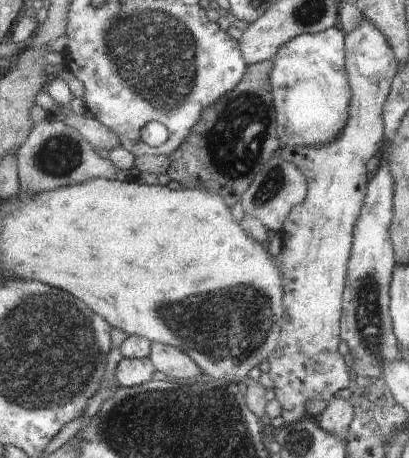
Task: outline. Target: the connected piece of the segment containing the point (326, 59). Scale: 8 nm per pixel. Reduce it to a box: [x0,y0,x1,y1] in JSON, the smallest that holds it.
[272,26,354,147]

